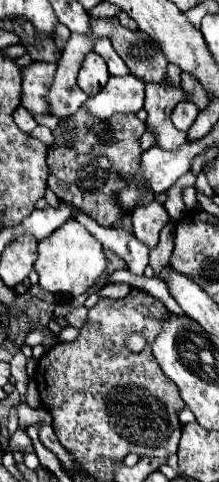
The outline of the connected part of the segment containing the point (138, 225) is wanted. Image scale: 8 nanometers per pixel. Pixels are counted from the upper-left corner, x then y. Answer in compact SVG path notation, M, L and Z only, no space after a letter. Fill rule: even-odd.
M150 202L148 206L140 206L132 212L132 234L148 248L154 248L158 244L158 232L168 222L170 216L164 210L164 206L160 206L158 202Z

